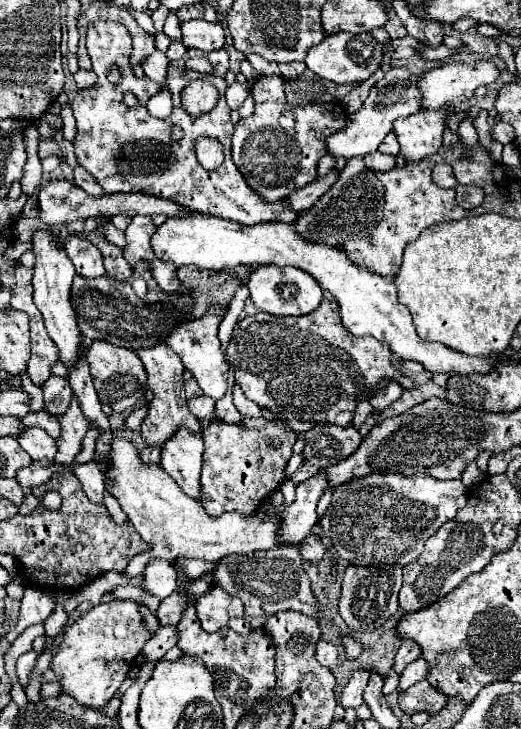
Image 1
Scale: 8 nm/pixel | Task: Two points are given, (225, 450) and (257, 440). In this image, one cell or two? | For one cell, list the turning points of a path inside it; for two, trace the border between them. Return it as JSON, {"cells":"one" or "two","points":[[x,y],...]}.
{"cells":"one","points":[[240,443]]}

